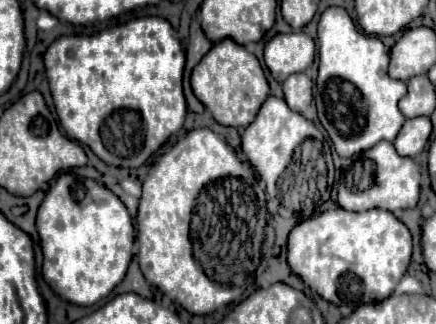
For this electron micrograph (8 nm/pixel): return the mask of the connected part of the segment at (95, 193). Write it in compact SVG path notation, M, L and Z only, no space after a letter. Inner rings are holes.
M61 174L39 206L37 232L43 252L43 280L59 298L77 306L91 306L109 296L125 278L135 242L133 220L125 204L95 180Z

